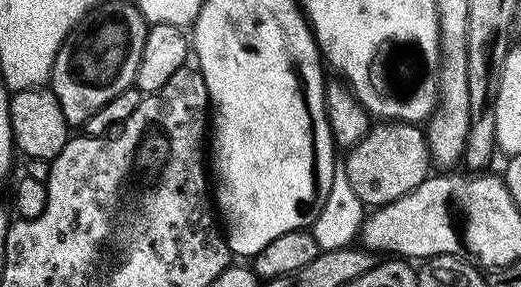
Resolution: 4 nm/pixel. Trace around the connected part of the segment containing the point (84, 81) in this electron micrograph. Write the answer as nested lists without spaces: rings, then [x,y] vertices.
[[[83,20],[70,31],[53,60],[50,89],[60,100],[64,118],[72,128],[83,127],[88,119],[108,102],[136,82],[136,38],[130,22],[90,22]]]

